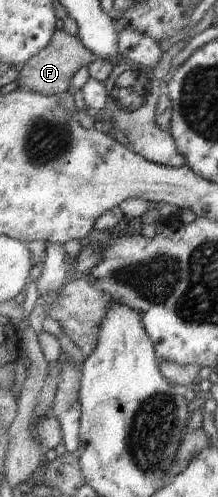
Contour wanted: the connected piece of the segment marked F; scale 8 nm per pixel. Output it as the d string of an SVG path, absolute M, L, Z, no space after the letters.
M63 29L54 32L51 42L20 68L16 90L31 91L43 96L60 95L68 90L74 74L82 66L88 66L97 58L77 37L67 34Z

